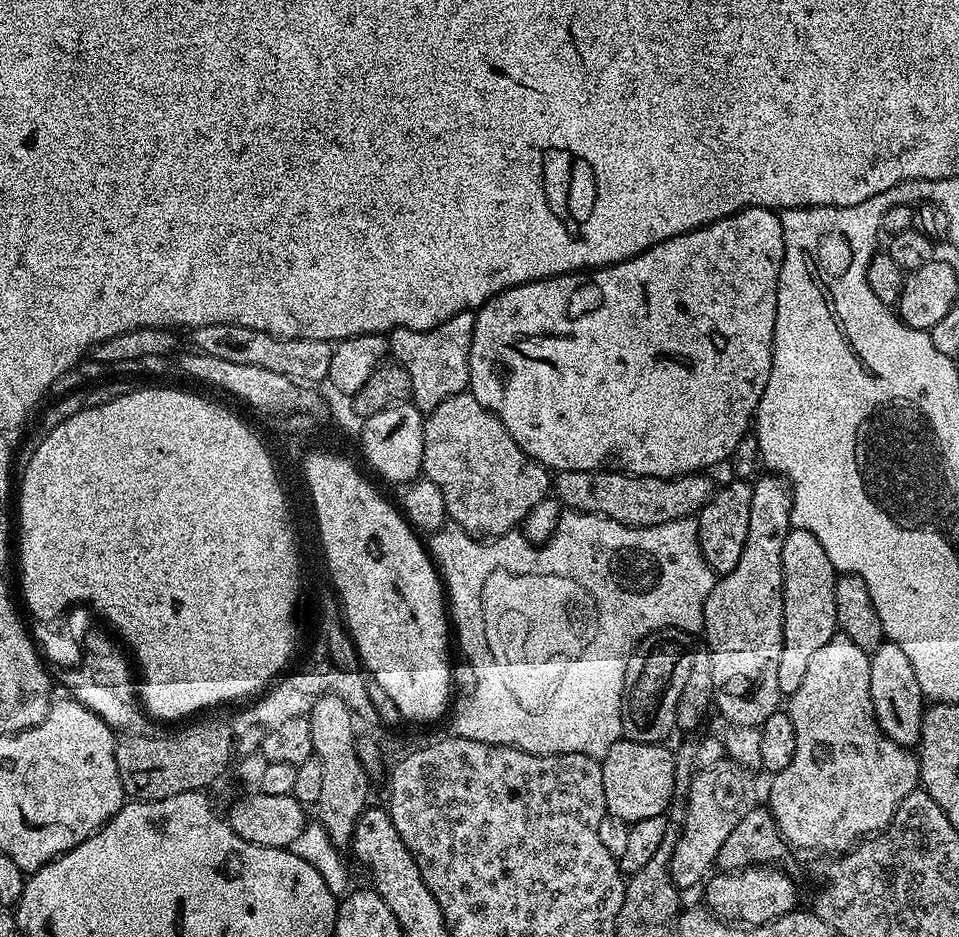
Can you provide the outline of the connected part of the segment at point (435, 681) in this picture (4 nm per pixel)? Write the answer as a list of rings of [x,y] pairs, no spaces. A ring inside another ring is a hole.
[[[339,451],[332,456],[312,456],[306,466],[306,478],[312,480],[312,493],[316,508],[320,508],[320,525],[322,526],[322,546],[324,547],[324,564],[330,584],[333,584],[335,595],[338,597],[339,607],[342,609],[342,620],[348,629],[352,642],[356,646],[356,654],[360,657],[361,665],[371,679],[378,682],[386,690],[386,695],[398,706],[405,721],[413,720],[416,724],[428,724],[436,720],[444,711],[447,713],[448,699],[452,696],[452,668],[448,665],[448,640],[450,644],[450,616],[446,611],[446,588],[442,583],[441,574],[433,557],[429,555],[429,549],[422,543],[411,524],[402,515],[401,509],[396,508],[356,469],[352,460],[347,460]]]

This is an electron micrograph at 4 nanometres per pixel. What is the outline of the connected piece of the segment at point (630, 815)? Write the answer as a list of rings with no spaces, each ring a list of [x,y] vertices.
[[[621,738],[610,746],[610,750],[602,757],[602,794],[606,794],[607,815],[618,818],[628,825],[642,822],[642,818],[663,816],[672,804],[672,796],[676,790],[677,757],[663,743],[647,744]]]

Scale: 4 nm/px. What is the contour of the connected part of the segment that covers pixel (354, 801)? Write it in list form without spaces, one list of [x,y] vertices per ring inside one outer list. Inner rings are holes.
[[[317,696],[311,701],[312,712],[307,713],[310,735],[314,737],[314,756],[322,762],[322,798],[318,805],[318,823],[330,834],[337,848],[344,850],[351,845],[354,826],[369,807],[368,783],[370,777],[356,753],[357,721],[352,711],[337,696]]]

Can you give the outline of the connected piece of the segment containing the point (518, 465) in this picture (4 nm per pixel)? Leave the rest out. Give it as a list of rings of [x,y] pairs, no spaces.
[[[468,390],[446,398],[442,406],[427,413],[422,462],[423,475],[442,490],[447,519],[480,538],[513,531],[550,492],[549,469],[529,458],[499,418]]]

